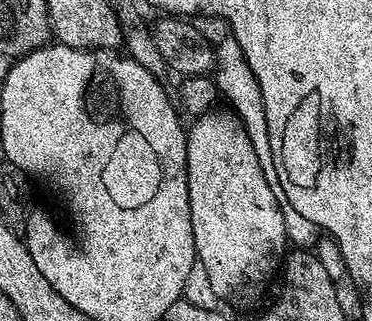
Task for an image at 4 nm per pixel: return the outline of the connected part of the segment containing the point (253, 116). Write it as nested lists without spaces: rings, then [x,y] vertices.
[[[210,16],[194,17],[191,22],[199,34],[203,34],[205,38],[216,44],[216,66],[213,71],[214,83],[218,88],[218,93],[225,99],[227,98],[231,110],[236,113],[241,120],[241,124],[255,146],[255,150],[259,154],[267,154],[270,150],[270,140],[267,134],[267,116],[266,107],[263,106],[263,94],[259,89],[258,79],[255,78],[254,72],[251,70],[250,64],[246,60],[246,56],[242,54],[238,40],[232,35],[225,35],[225,28],[220,19]]]

